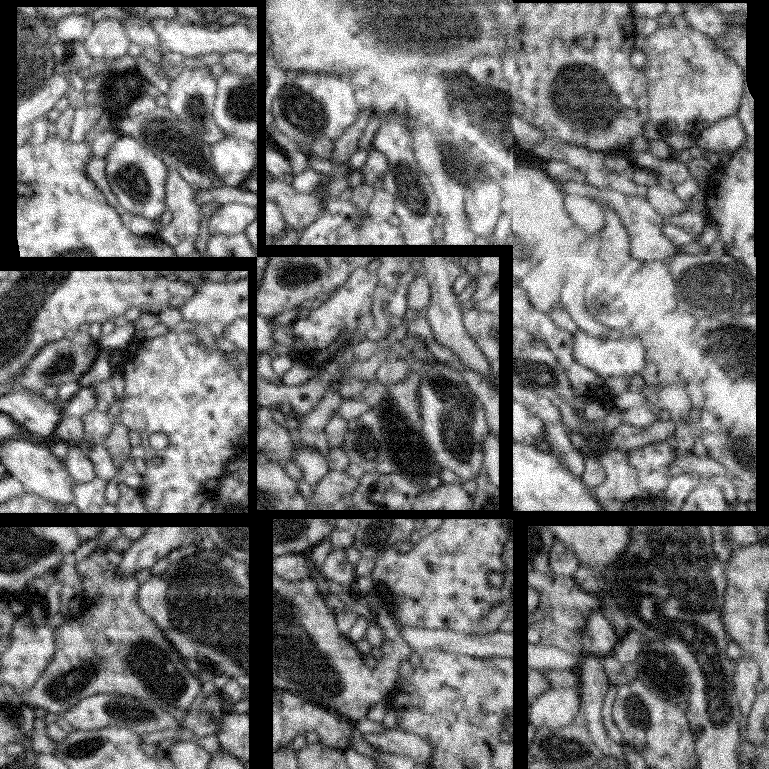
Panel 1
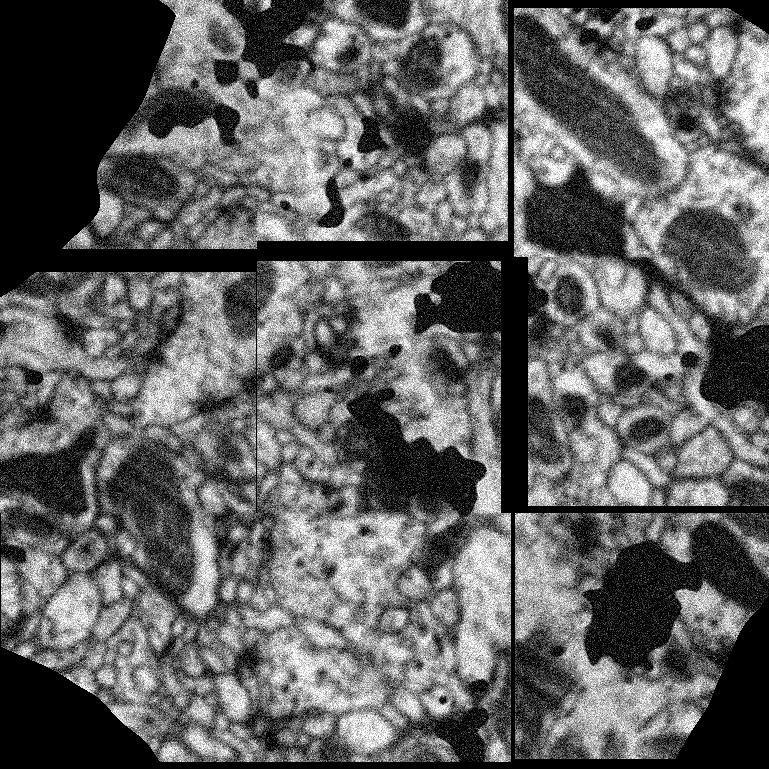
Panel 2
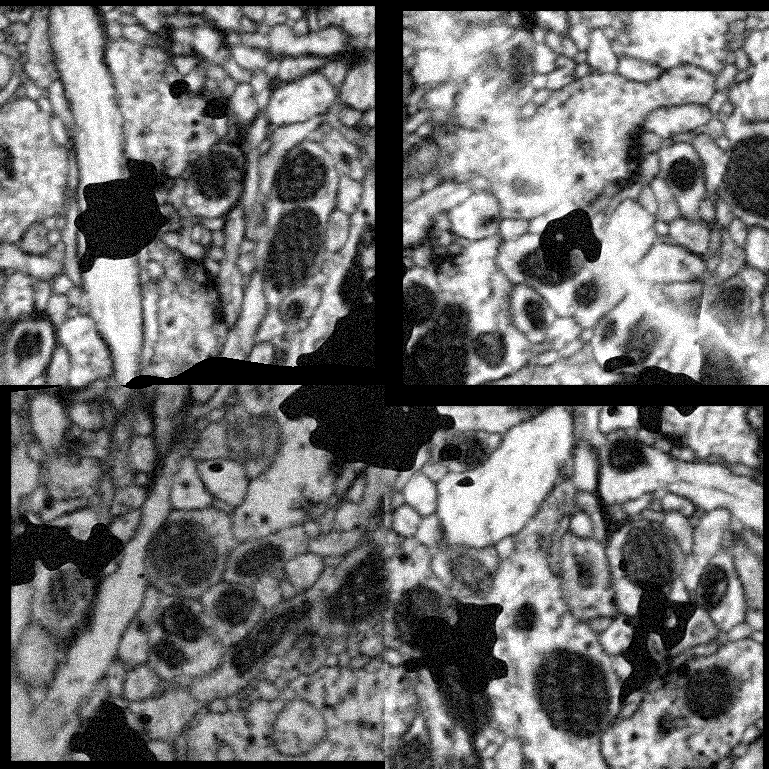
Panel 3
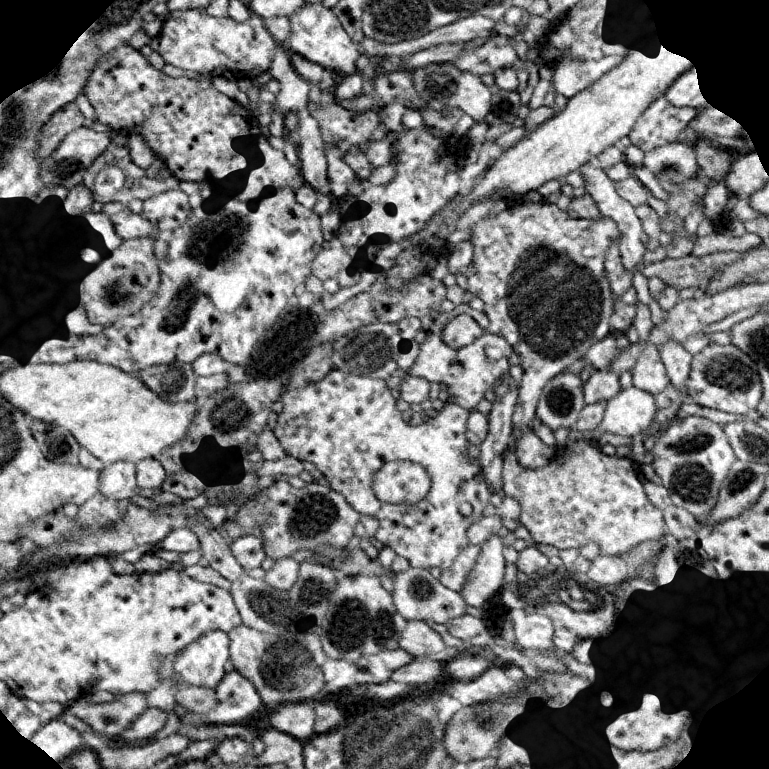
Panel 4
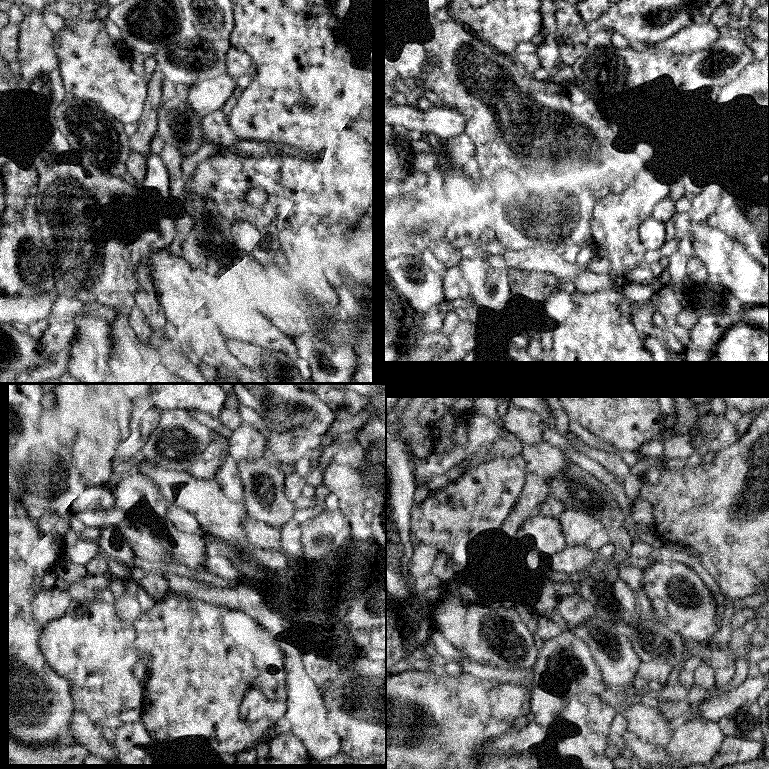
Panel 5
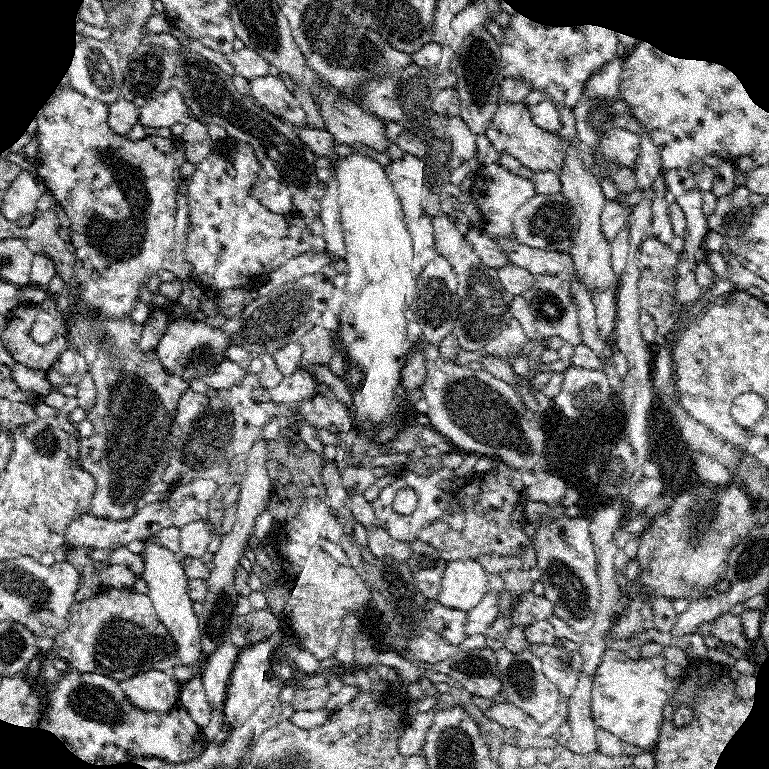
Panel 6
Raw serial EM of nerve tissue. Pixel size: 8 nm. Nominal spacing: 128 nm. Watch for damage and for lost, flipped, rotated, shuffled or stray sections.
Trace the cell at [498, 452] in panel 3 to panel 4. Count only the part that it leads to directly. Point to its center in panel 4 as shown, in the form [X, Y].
[110, 413]

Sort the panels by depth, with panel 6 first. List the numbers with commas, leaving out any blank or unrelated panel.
6, 5, 1, 2, 4, 3

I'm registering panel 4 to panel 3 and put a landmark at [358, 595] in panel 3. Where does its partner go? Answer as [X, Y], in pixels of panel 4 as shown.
[246, 494]

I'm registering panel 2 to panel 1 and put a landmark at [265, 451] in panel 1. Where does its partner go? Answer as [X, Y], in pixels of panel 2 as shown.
[265, 399]

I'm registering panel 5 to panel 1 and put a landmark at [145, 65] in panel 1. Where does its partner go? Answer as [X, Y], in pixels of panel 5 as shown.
[670, 712]

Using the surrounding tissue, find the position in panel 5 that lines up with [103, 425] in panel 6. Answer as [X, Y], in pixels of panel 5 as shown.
[561, 116]

